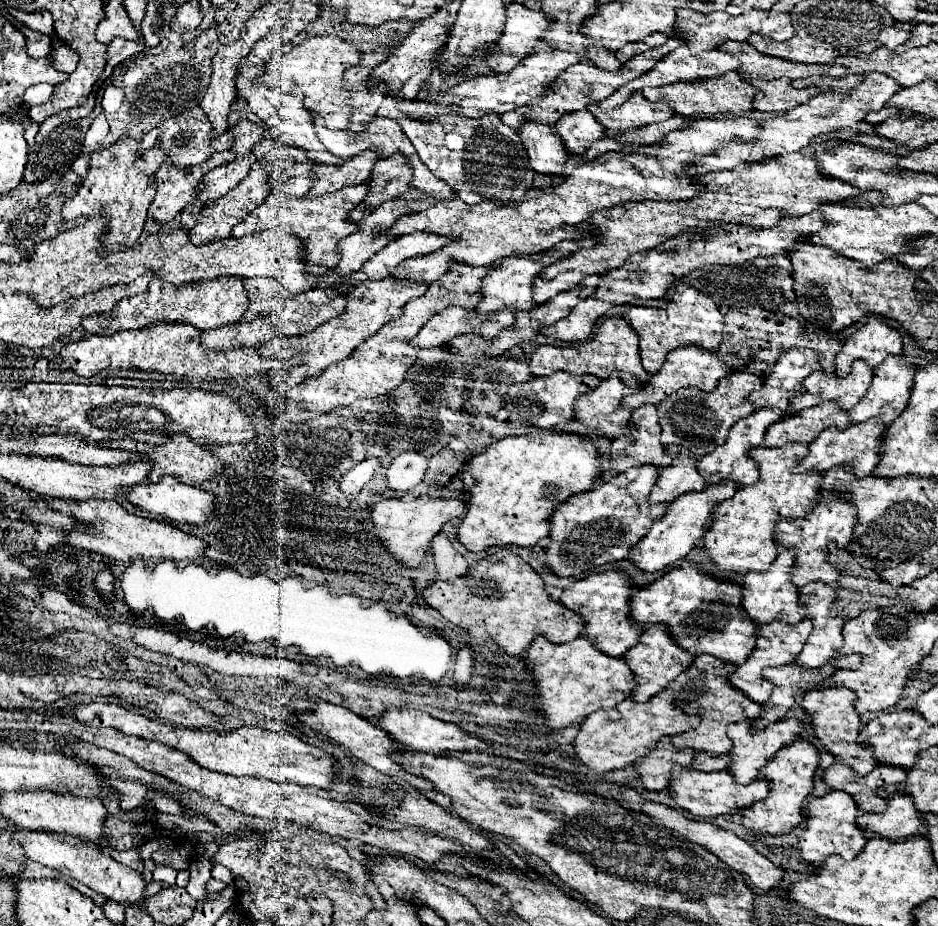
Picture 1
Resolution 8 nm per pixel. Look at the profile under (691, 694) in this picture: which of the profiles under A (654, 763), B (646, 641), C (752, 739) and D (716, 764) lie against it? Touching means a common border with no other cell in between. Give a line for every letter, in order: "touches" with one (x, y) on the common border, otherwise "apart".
A: touches (682, 749)
B: touches (680, 673)
C: touches (728, 735)
D: touches (711, 755)

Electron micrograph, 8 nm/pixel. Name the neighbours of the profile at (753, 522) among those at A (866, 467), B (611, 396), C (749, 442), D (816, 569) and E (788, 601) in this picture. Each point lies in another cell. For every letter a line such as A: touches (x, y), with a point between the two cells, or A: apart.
A: touches (798, 463)
B: apart
C: touches (756, 466)
D: touches (791, 519)
E: touches (765, 569)

